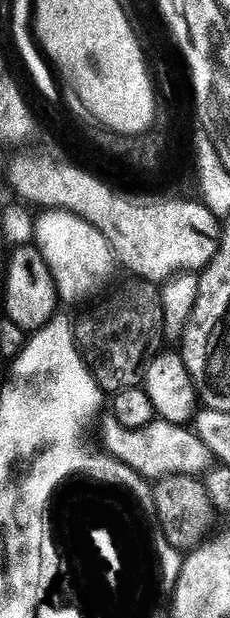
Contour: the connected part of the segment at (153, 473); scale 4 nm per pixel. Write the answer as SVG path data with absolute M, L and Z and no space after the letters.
M113 419L107 421L104 427L107 452L151 482L157 483L167 477L199 478L208 465L213 464L214 458L207 445L189 428L156 419L148 427L131 430L123 429Z

